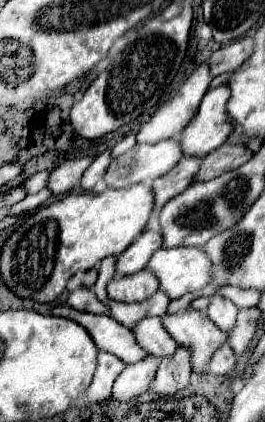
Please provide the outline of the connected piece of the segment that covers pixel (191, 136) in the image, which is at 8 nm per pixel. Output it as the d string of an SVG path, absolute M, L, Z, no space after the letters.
M226 83L208 89L198 107L198 113L180 135L184 153L204 157L228 141L230 133L234 131L230 113L226 113L228 99L230 87Z

